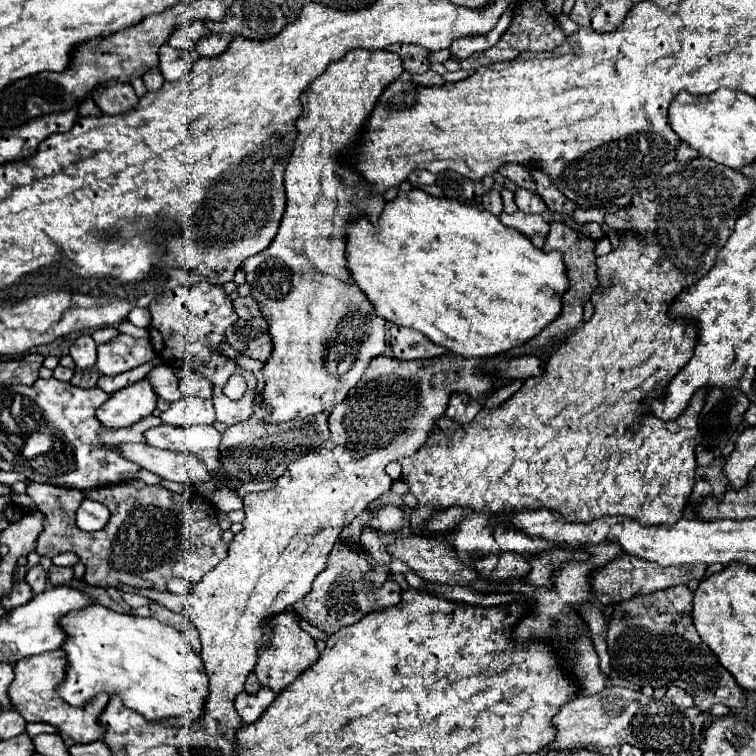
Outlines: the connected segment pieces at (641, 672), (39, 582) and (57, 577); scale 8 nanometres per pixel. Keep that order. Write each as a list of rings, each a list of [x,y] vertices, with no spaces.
[[[676,585],[650,595],[632,597],[614,605],[608,621],[608,653],[612,669],[628,681],[642,681],[650,687],[676,685],[688,691],[698,703],[700,711],[710,711],[712,705],[722,703],[730,709],[740,709],[746,697],[734,677],[720,665],[718,657],[698,637],[692,619],[692,591]]]
[[[40,565],[32,567],[32,569],[26,573],[26,583],[32,587],[32,593],[38,595],[40,591],[46,589],[46,571],[44,571]]]
[[[52,565],[48,569],[48,579],[54,585],[68,585],[74,579],[74,571],[72,571],[72,567],[56,567],[56,565]]]

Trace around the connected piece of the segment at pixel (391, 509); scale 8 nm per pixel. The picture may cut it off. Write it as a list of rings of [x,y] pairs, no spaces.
[[[386,505],[386,507],[382,507],[380,511],[376,511],[372,515],[368,525],[376,527],[376,529],[382,529],[382,531],[398,531],[404,525],[404,515],[398,507]]]

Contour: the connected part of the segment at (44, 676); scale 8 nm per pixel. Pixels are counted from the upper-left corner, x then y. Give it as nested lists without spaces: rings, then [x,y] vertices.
[[[60,649],[56,651],[48,651],[48,653],[42,653],[42,655],[36,655],[36,657],[24,657],[24,661],[18,661],[14,665],[14,681],[12,685],[8,687],[8,697],[12,701],[12,707],[26,719],[26,721],[40,721],[40,723],[50,723],[54,725],[62,735],[68,735],[70,739],[74,739],[76,743],[94,743],[102,737],[104,729],[98,725],[98,715],[102,713],[102,709],[106,707],[108,703],[108,693],[100,693],[100,697],[96,697],[96,701],[90,701],[88,705],[84,707],[72,707],[68,705],[66,701],[62,701],[56,693],[54,693],[54,687],[58,681],[62,681],[62,673],[64,673],[64,653]]]

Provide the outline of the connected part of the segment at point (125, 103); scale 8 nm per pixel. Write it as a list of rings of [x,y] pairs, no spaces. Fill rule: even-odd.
[[[108,81],[104,89],[98,89],[92,99],[106,115],[118,115],[132,109],[138,103],[138,97],[130,85],[120,85],[118,81]]]

